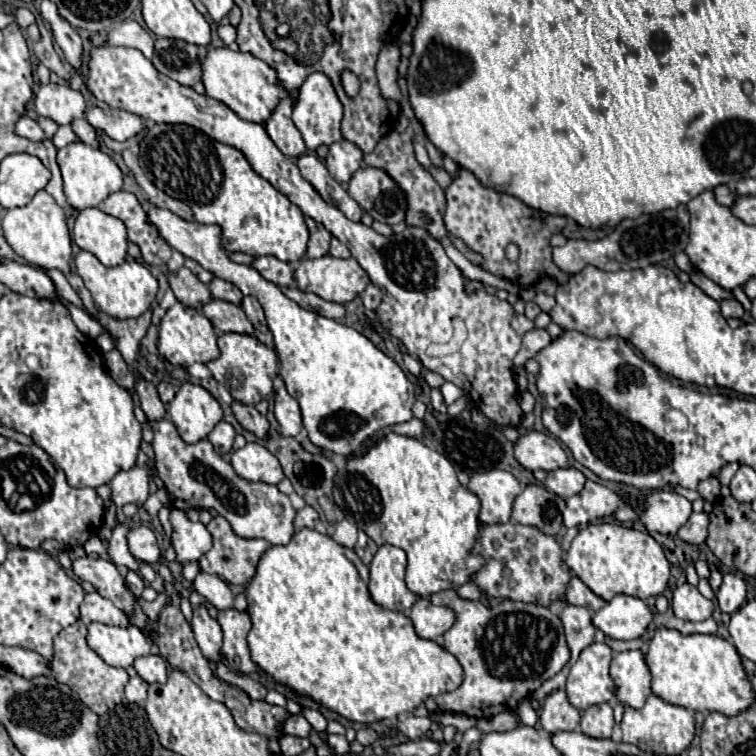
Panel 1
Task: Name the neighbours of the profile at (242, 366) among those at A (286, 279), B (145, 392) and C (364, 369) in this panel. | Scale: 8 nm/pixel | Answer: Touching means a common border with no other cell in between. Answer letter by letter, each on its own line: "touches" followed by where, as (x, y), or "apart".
A: apart
B: apart
C: touches (278, 361)

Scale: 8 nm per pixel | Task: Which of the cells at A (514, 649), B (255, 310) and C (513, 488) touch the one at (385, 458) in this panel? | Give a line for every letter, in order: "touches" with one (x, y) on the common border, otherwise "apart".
A: touches (442, 590)
B: apart
C: touches (477, 498)

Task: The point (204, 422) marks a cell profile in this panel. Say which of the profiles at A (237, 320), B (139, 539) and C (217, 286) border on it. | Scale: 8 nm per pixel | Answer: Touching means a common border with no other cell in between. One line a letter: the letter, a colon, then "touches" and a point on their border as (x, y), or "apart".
A: apart
B: apart
C: apart

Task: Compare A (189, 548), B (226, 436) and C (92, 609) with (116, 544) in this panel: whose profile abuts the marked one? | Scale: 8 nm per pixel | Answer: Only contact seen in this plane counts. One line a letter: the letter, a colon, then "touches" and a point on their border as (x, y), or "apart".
A: apart
B: apart
C: apart

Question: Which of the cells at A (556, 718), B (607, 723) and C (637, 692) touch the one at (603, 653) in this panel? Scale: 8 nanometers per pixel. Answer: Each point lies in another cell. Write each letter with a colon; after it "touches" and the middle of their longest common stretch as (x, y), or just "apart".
A: touches (570, 702)
B: touches (595, 704)
C: touches (611, 676)

